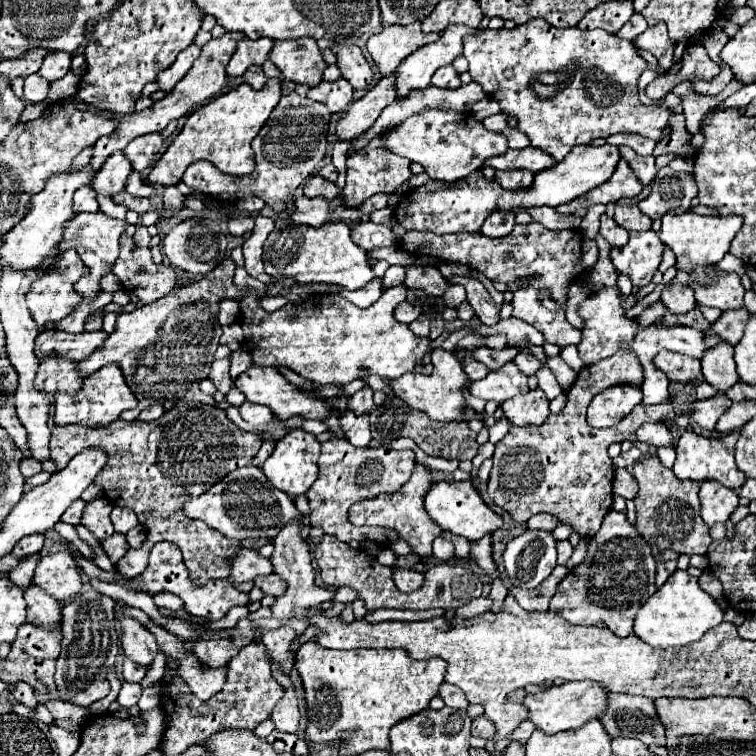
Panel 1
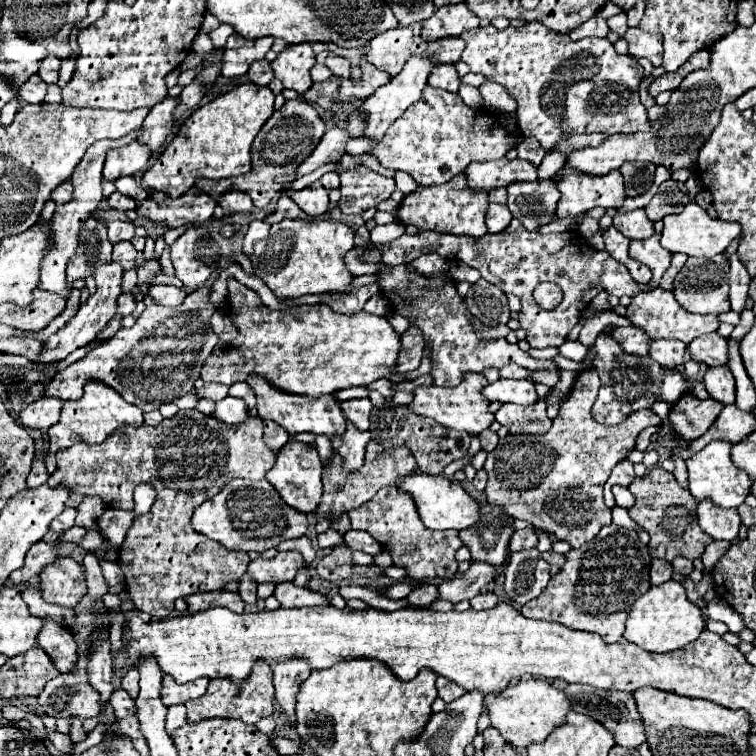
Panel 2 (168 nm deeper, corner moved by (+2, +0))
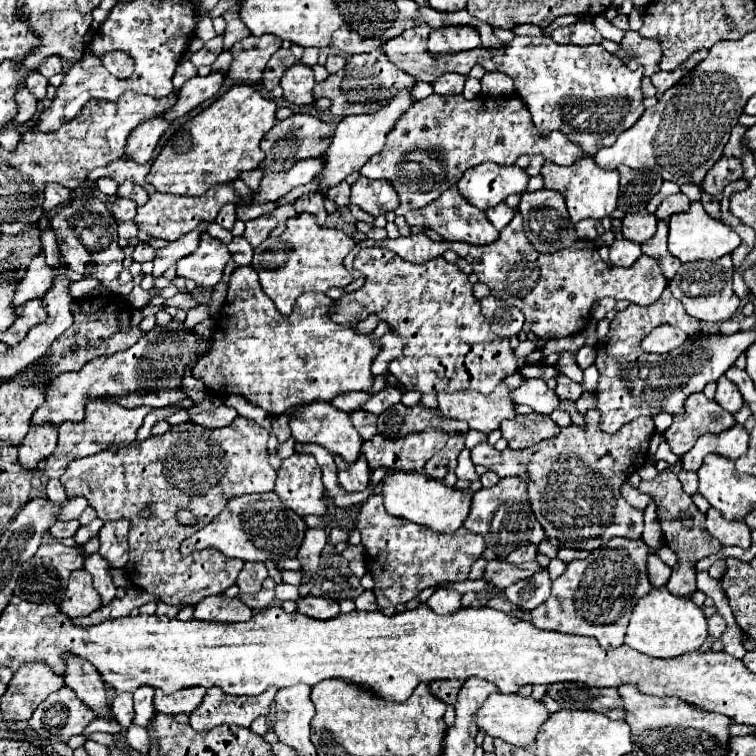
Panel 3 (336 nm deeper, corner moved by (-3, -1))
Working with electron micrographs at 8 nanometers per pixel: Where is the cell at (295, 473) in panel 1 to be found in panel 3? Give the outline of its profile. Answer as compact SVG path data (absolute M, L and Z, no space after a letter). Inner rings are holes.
M293 454L283 460L281 468L277 470L273 492L299 516L323 516L325 512L325 486L321 482L321 468L311 454Z

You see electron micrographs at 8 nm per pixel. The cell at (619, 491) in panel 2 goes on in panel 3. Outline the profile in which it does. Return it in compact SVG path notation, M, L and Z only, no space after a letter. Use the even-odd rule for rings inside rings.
M625 482L625 484L621 486L621 494L623 494L623 498L625 498L631 506L635 506L635 508L639 508L639 510L645 510L647 504L651 502L651 496L649 496L649 494L641 492L639 488L631 486L629 482Z

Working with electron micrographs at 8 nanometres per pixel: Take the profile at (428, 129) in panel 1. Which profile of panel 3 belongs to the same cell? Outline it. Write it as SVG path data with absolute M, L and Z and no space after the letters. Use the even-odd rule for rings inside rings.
M431 94L431 98L415 102L403 118L399 118L397 126L387 134L383 150L361 168L361 176L389 180L401 200L395 216L405 216L411 210L431 204L443 190L457 184L467 168L481 162L511 166L523 154L541 154L545 160L563 166L571 166L575 160L583 158L579 146L569 142L563 134L539 134L525 102L515 98L515 94L499 98L481 94L473 100L467 100L461 94Z

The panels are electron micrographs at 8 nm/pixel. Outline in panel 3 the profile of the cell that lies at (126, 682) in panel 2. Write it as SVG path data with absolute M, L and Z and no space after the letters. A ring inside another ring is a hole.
M141 686L141 688L137 688L133 692L133 698L135 698L135 718L133 718L133 724L147 726L151 722L151 718L155 716L153 694L155 694L155 690L151 686Z

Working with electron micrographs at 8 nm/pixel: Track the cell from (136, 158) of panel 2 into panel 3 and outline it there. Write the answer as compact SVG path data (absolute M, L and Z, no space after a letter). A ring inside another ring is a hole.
M153 118L147 122L141 122L127 138L127 150L125 154L131 156L131 160L145 164L151 160L151 154L159 142L159 138L163 136L163 132L167 130L169 122L163 122L163 118Z

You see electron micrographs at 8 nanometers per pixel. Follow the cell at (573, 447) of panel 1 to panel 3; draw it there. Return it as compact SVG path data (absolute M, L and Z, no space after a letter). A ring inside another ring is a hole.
M599 410L587 412L585 420L587 420L585 430L581 430L579 426L563 428L557 438L543 440L537 446L531 446L527 450L505 448L503 452L499 452L491 444L479 442L471 450L471 460L473 464L483 464L487 470L493 470L499 478L507 478L515 474L521 476L527 482L533 514L541 522L547 538L559 540L559 544L565 548L597 550L599 546L607 544L615 536L639 540L643 532L643 512L635 510L631 504L625 502L625 498L619 494L619 486L629 478L629 474L639 470L647 462L649 440L655 432L653 418L635 418L635 422L625 424L615 434L605 434L599 428Z

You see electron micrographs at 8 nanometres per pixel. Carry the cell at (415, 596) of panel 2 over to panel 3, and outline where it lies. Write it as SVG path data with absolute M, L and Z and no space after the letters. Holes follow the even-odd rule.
M447 588L447 590L435 590L435 594L427 600L427 606L437 614L453 614L455 610L461 610L461 596L459 592Z

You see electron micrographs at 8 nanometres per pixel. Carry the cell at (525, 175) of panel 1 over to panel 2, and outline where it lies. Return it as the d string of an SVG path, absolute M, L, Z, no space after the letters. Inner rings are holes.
M554 179L516 181L508 185L508 209L528 231L536 231L554 219L560 199Z

